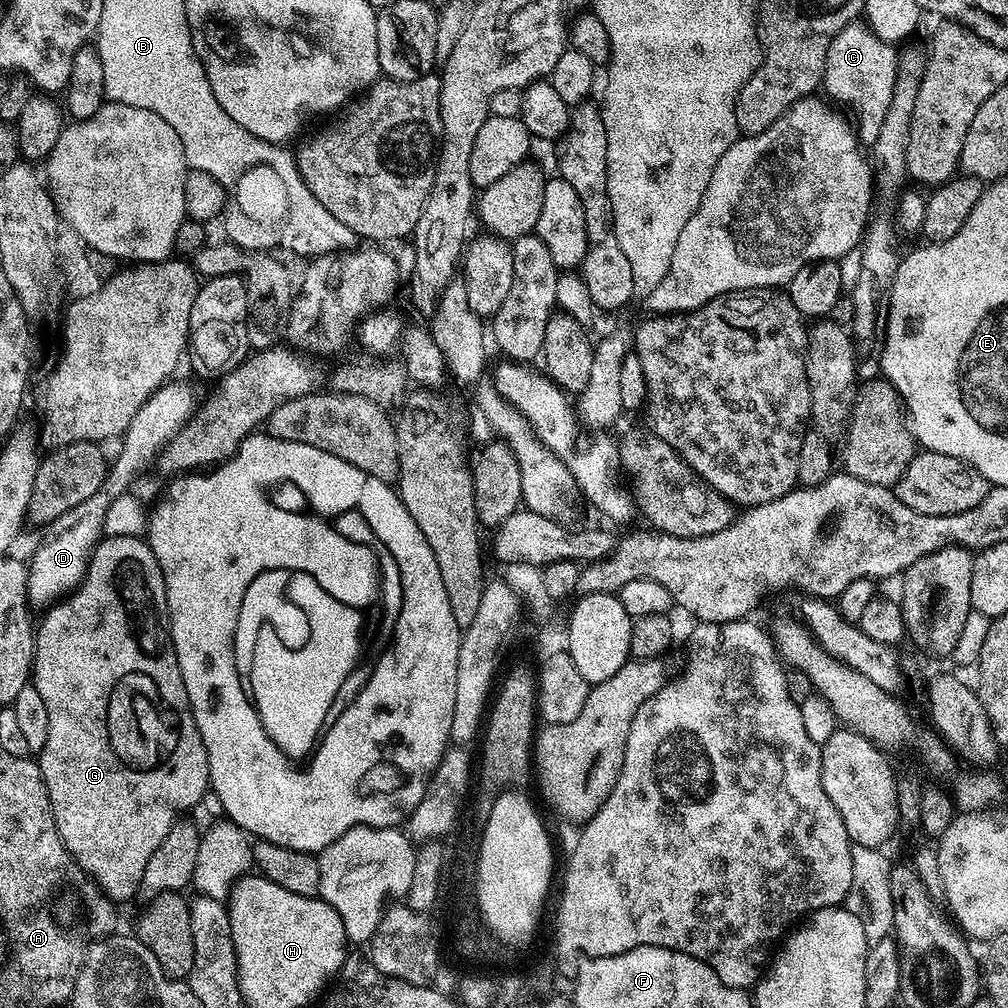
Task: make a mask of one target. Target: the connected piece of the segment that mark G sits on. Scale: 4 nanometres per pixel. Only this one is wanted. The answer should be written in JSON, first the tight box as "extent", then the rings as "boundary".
{"extent":[31,536,210,902],"boundary":[[[109,536],[100,541],[96,545],[95,551],[92,552],[92,561],[88,564],[88,572],[81,580],[79,588],[71,593],[70,598],[63,602],[57,603],[41,622],[40,626],[34,632],[34,655],[32,658],[32,674],[31,683],[36,684],[36,692],[40,695],[40,700],[44,703],[44,716],[48,719],[48,729],[44,732],[44,749],[38,755],[38,763],[40,765],[40,776],[46,782],[46,790],[50,794],[50,806],[54,814],[54,822],[58,826],[58,834],[62,838],[64,848],[73,858],[76,859],[76,865],[84,871],[85,876],[96,884],[96,887],[113,902],[121,902],[120,900],[128,900],[135,892],[141,891],[140,883],[142,882],[142,873],[146,871],[146,862],[150,862],[150,858],[154,855],[154,850],[158,850],[158,846],[162,846],[162,838],[166,838],[166,834],[170,834],[170,826],[176,822],[178,814],[184,814],[188,808],[188,804],[196,804],[207,793],[210,788],[208,779],[208,751],[202,742],[202,734],[196,725],[196,719],[192,713],[192,707],[188,701],[186,694],[186,686],[182,682],[182,670],[178,666],[178,658],[176,651],[172,645],[172,634],[168,626],[168,603],[166,602],[166,582],[162,570],[158,566],[158,562],[154,558],[152,548],[139,536]]]}

